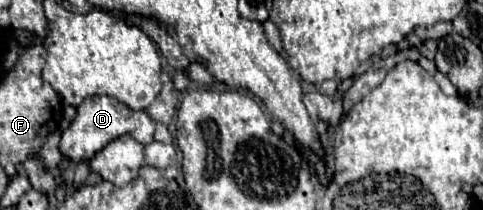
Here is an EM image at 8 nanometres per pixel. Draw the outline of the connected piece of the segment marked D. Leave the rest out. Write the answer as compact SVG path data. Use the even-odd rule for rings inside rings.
M91 96L87 100L83 100L81 106L77 106L77 116L75 120L71 122L71 126L63 132L61 136L61 152L79 162L79 160L91 160L99 150L103 150L109 142L117 140L119 136L133 136L137 142L141 142L143 146L145 144L151 144L155 138L155 128L157 128L157 122L147 114L147 112L135 112L131 110L129 106L121 104L119 100L111 98L111 96Z

